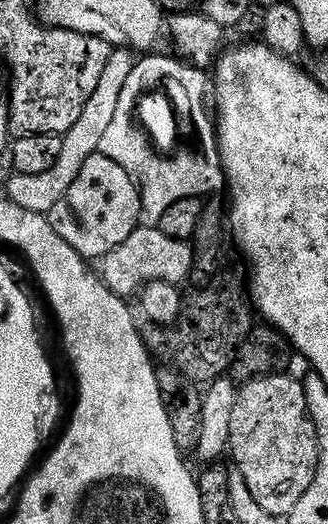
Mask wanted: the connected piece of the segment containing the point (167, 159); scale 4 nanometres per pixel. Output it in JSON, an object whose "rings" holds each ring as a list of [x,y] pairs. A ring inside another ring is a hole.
{"rings":[[[115,110],[115,119],[111,127],[103,134],[101,153],[111,162],[119,162],[127,174],[137,183],[141,192],[141,219],[150,225],[160,225],[163,214],[175,206],[175,202],[183,202],[187,198],[206,198],[212,192],[226,187],[225,170],[221,162],[220,151],[213,150],[210,156],[201,154],[173,154],[181,150],[181,138],[175,138],[175,146],[171,142],[171,154],[167,154],[167,146],[161,146],[151,130],[147,130],[147,144],[135,142],[139,140],[139,130],[125,130],[127,110]]]}

